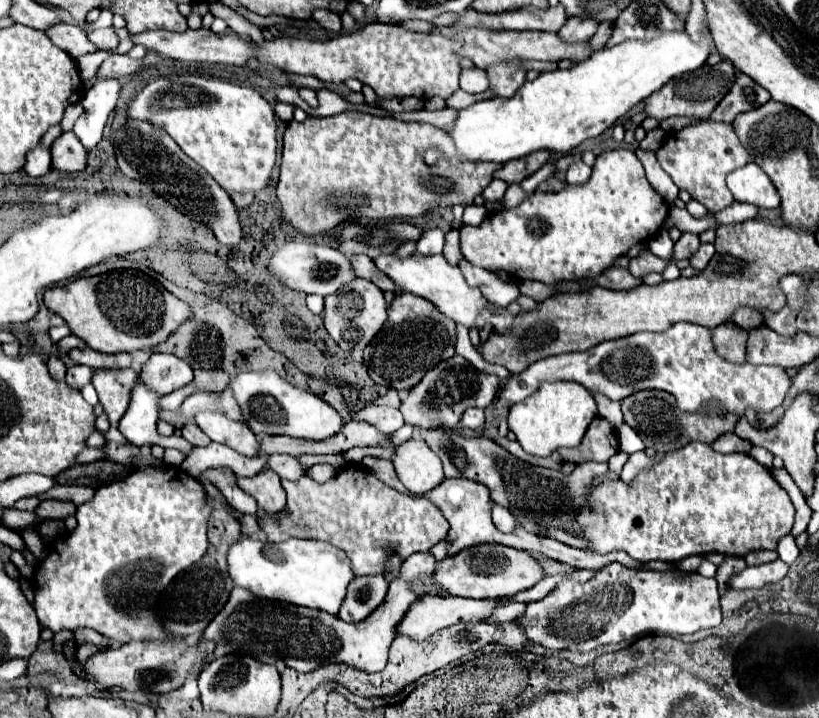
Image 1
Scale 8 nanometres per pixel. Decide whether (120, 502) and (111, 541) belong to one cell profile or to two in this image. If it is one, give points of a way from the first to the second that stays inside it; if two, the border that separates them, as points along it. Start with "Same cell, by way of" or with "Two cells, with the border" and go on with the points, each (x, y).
Same cell, by way of (116, 535), (108, 537)

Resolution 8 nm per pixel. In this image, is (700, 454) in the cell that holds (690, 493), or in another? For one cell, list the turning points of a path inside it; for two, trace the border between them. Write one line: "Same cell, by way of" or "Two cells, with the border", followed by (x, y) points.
Same cell, by way of (697, 489), (689, 463)

